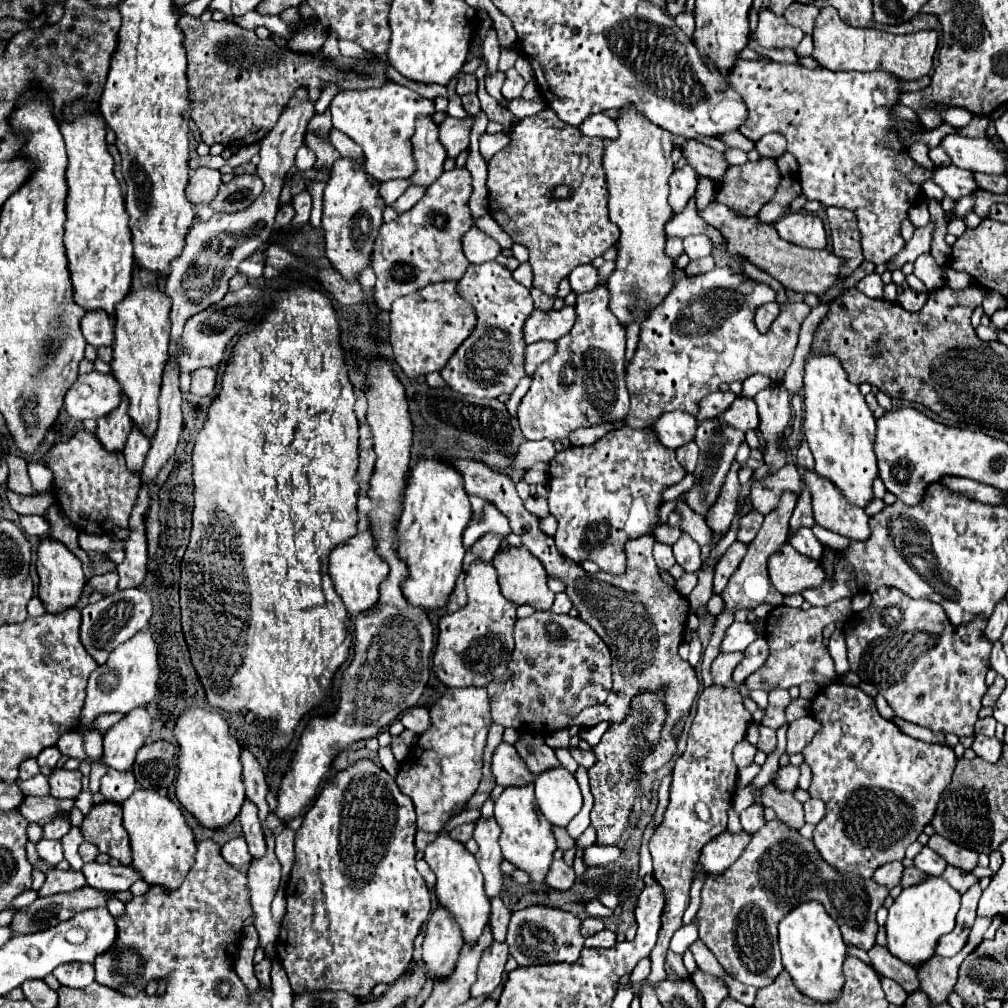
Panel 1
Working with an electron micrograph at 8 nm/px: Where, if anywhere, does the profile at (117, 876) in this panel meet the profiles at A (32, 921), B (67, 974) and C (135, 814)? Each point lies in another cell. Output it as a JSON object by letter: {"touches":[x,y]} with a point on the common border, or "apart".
{"A":{"touches":[99,889]},"B":"apart","C":{"touches":[135,871]}}

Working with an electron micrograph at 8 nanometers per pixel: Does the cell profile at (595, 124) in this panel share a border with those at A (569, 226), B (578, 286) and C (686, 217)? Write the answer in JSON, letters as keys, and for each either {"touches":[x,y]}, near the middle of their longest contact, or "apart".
{"A":{"touches":[588,135]},"B":"apart","C":"apart"}

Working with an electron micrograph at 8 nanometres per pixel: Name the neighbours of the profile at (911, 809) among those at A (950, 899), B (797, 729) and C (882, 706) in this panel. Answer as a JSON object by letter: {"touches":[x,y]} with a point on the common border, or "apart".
{"A":"apart","B":{"touches":[816,733]},"C":{"touches":[879,712]}}

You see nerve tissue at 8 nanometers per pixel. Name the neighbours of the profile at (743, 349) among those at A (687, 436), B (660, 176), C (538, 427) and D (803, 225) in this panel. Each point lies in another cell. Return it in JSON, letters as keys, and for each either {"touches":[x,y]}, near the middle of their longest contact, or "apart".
{"A":{"touches":[675,410]},"B":{"touches":[660,303]},"C":{"touches":[627,389]},"D":"apart"}

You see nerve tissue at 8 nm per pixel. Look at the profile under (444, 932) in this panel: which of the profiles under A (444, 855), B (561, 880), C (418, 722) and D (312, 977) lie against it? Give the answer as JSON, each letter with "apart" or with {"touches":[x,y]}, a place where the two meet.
{"A":{"touches":[455,922]},"B":"apart","C":"apart","D":{"touches":[426,921]}}

